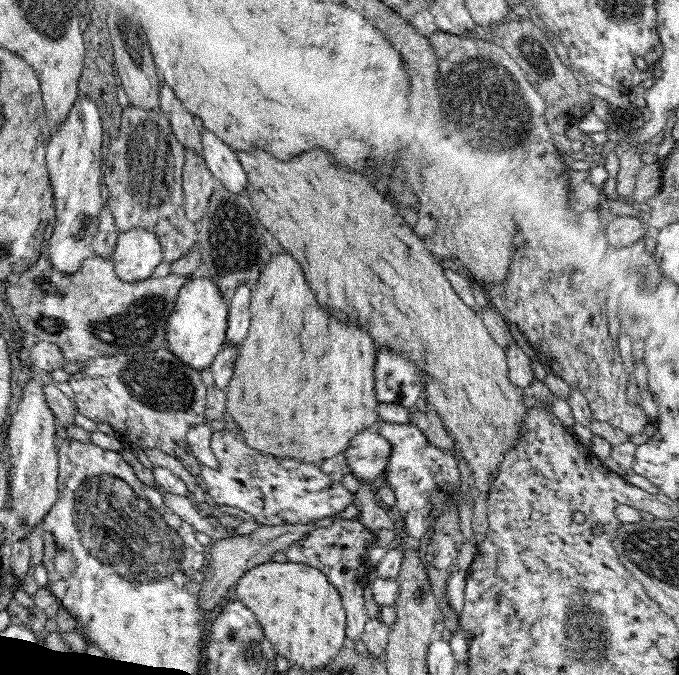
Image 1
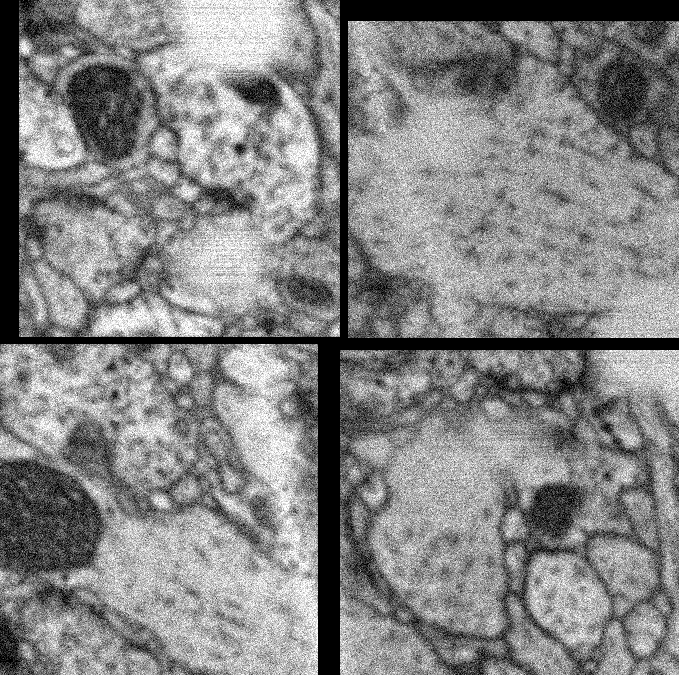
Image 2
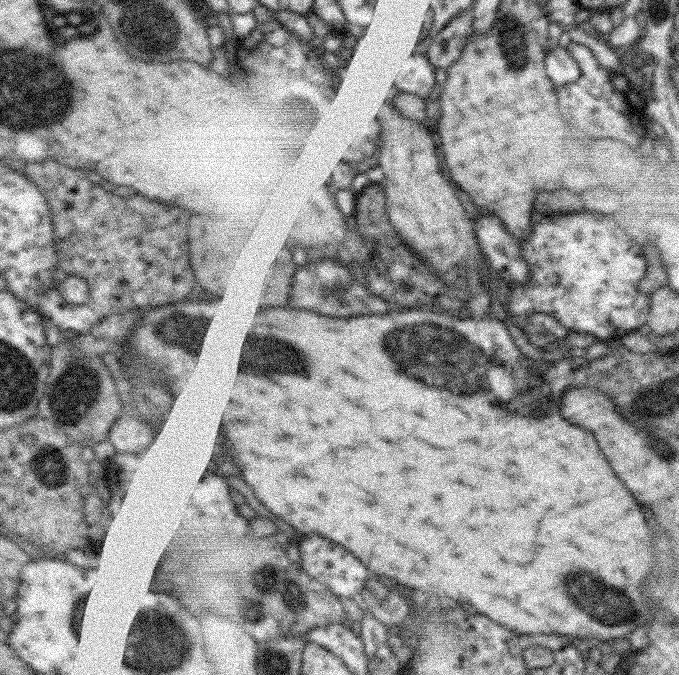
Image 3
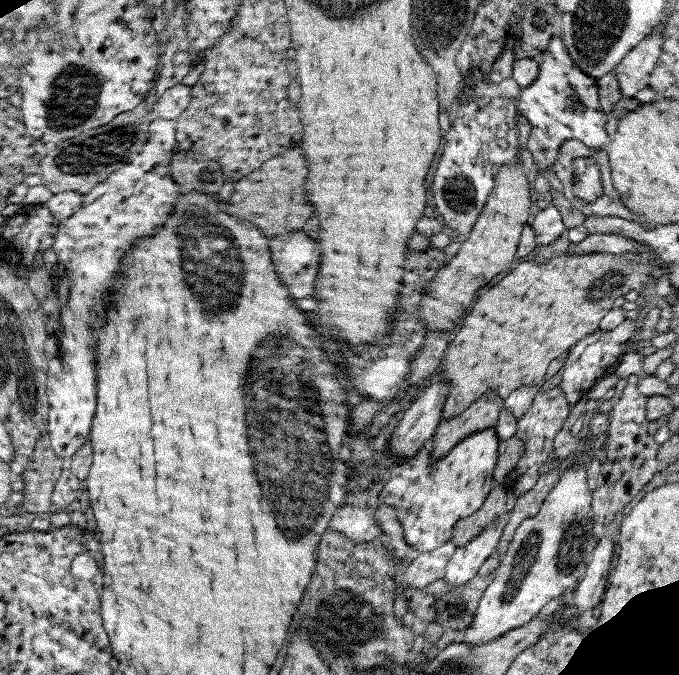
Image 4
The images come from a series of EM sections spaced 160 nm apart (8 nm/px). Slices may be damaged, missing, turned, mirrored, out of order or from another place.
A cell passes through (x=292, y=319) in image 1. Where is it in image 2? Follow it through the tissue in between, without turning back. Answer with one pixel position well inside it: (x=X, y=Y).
(x=440, y=533)

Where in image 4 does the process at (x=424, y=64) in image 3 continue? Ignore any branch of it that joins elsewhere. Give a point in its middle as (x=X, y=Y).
(x=548, y=227)

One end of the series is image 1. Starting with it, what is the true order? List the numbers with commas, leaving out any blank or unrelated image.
1, 2, 4, 3

